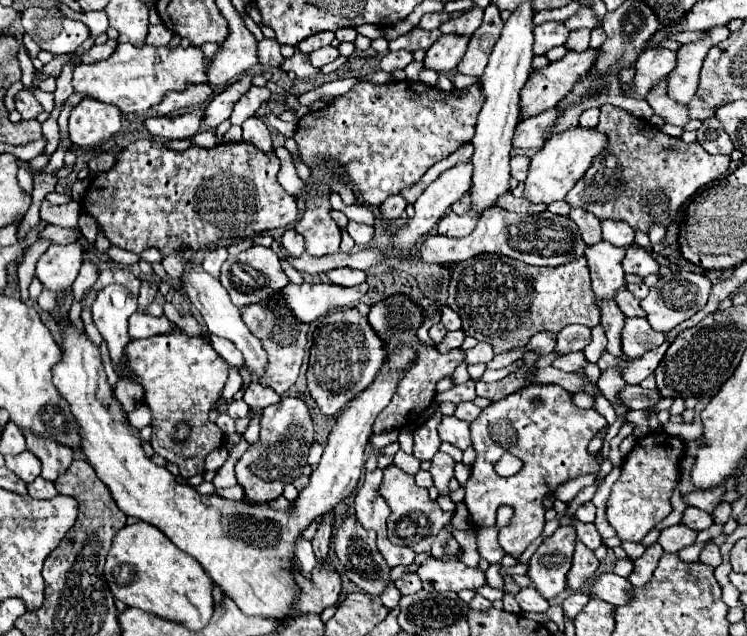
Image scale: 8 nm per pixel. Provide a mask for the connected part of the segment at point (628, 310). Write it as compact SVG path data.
M617 290L617 302L619 302L619 308L627 314L627 316L645 316L645 312L641 310L639 306L639 300L627 290Z

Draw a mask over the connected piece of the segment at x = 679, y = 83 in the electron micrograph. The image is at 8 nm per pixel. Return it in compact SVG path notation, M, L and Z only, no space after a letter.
M715 26L707 30L699 40L683 44L677 52L677 68L667 76L669 78L669 96L677 102L687 104L699 84L699 70L707 56L707 50L717 42L729 36L727 26Z

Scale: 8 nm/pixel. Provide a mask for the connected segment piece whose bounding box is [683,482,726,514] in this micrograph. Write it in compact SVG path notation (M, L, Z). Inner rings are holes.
M726 482L707 490L696 490L683 496L688 506L696 507L711 514L720 504L721 498L726 492Z

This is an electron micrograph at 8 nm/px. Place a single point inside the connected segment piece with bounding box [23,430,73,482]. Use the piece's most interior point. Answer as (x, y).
(55, 457)

